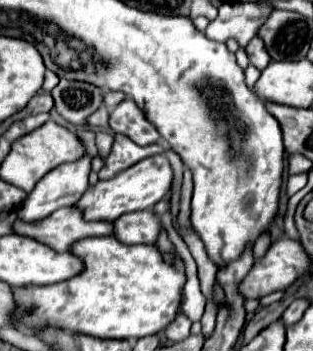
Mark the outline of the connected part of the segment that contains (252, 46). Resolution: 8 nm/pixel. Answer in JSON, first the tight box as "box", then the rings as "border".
{"box":[246,38,270,70],"border":[[[252,38],[252,42],[246,46],[246,54],[250,58],[250,64],[254,64],[258,70],[264,70],[270,62],[270,56],[266,52],[266,46],[264,46],[264,40],[262,38]]]}

